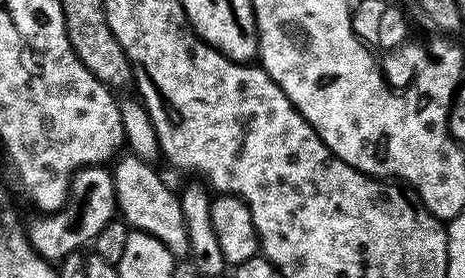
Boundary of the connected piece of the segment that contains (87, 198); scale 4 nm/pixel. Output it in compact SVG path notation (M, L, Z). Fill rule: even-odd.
M105 166L78 168L69 184L69 197L65 200L64 208L38 215L38 220L27 224L29 244L45 260L59 262L67 254L84 249L84 244L85 247L92 245L99 230L103 230L103 226L107 226L107 222L114 220L117 215L117 195L112 171Z

